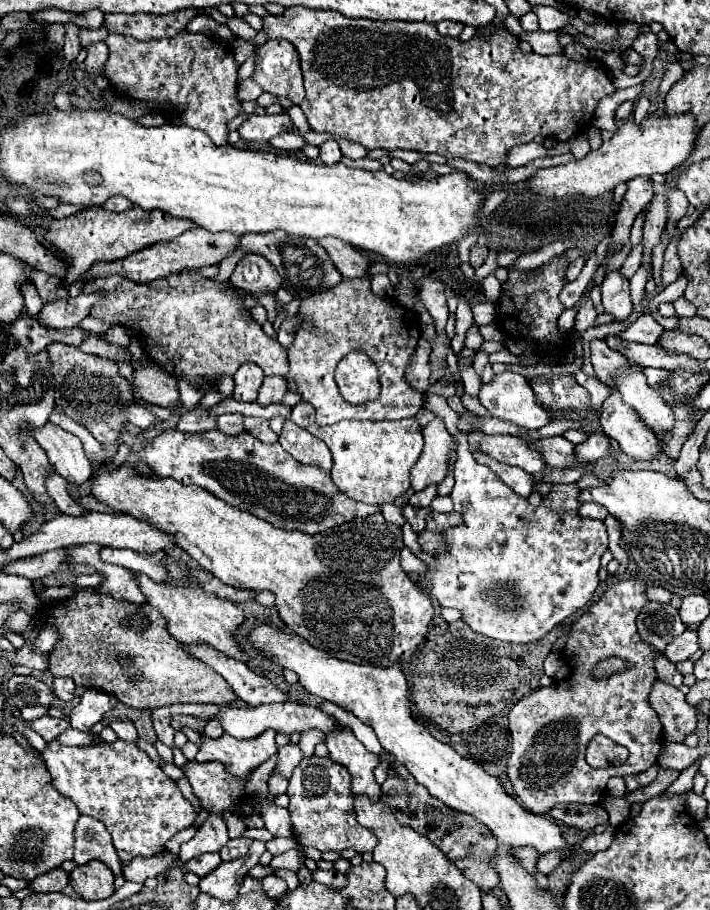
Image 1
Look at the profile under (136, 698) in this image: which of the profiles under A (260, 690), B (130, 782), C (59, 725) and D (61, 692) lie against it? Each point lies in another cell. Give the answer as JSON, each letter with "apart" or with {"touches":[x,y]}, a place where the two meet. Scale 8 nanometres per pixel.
{"A":{"touches":[212,668]},"B":"apart","C":"apart","D":{"touches":[67,676]}}

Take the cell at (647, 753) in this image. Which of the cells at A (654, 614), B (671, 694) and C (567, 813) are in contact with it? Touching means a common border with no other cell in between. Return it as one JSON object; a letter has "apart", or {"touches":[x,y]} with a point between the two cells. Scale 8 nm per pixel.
{"A":{"touches":[639,633]},"B":{"touches":[655,709]},"C":{"touches":[572,802]}}

